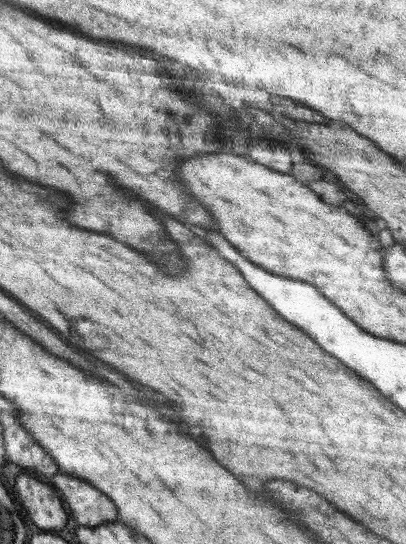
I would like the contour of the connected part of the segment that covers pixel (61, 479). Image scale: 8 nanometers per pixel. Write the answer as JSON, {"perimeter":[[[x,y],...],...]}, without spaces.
{"perimeter":[[[65,473],[56,475],[51,481],[62,491],[63,499],[71,506],[79,526],[95,527],[117,520],[117,507],[100,489],[95,489],[89,483]]]}

